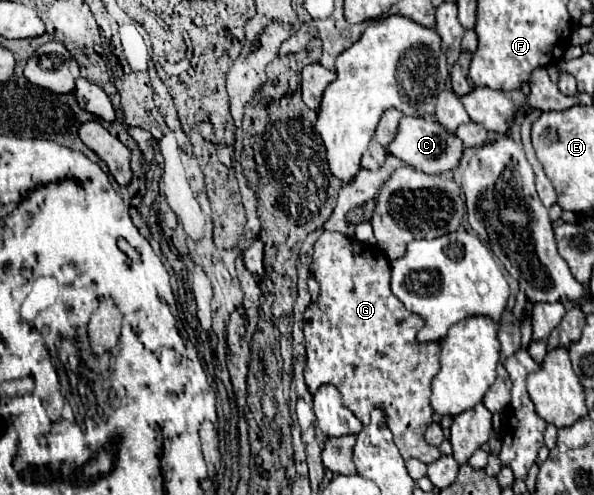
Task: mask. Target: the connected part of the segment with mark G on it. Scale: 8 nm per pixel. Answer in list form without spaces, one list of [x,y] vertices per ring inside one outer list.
[[[324,231],[320,235],[320,239],[316,241],[314,245],[314,259],[312,259],[312,271],[320,283],[320,295],[318,299],[306,307],[306,313],[304,313],[304,335],[306,335],[306,369],[304,369],[304,377],[306,377],[306,385],[310,389],[310,393],[316,393],[322,385],[334,385],[342,397],[342,405],[346,405],[346,409],[350,409],[364,425],[370,421],[370,411],[374,405],[380,405],[386,415],[388,415],[388,427],[392,429],[394,433],[394,441],[402,453],[404,459],[420,459],[422,463],[432,463],[436,459],[442,457],[440,449],[438,447],[432,447],[426,443],[424,439],[424,433],[428,429],[428,425],[432,423],[432,405],[430,405],[430,381],[436,377],[438,373],[438,353],[440,353],[440,345],[442,341],[430,341],[430,343],[418,343],[416,341],[416,333],[422,329],[424,321],[422,317],[418,317],[416,313],[410,313],[390,291],[390,261],[388,257],[382,253],[382,249],[378,249],[376,245],[366,245],[366,243],[360,243],[356,241],[354,237],[348,237],[344,233],[338,233],[338,231]]]

